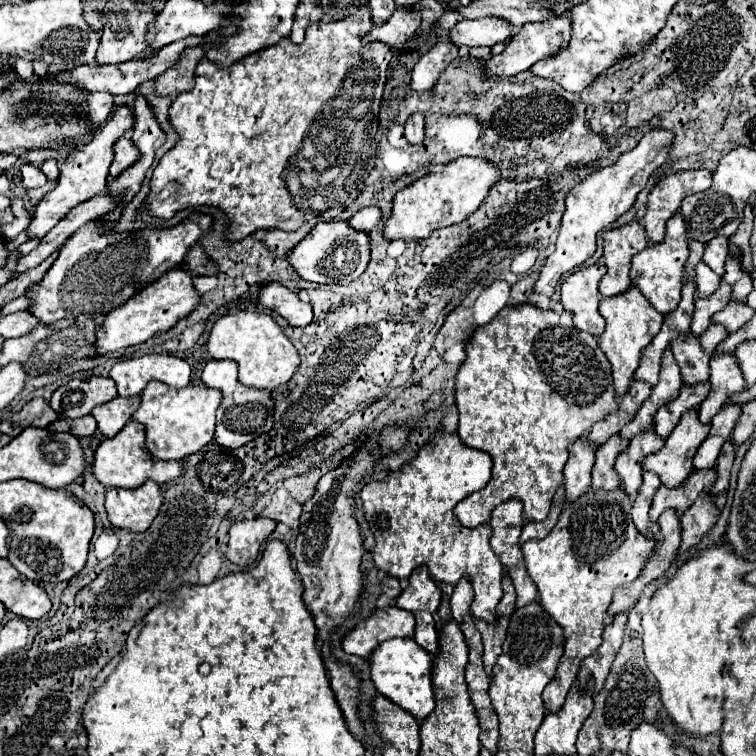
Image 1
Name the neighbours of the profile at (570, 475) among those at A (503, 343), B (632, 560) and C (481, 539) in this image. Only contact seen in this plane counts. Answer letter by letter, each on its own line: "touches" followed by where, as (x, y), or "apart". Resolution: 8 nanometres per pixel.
A: touches (567, 456)
B: touches (579, 496)
C: apart

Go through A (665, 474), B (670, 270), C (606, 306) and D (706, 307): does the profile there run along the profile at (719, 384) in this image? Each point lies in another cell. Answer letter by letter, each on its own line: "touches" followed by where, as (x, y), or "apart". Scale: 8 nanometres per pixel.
A: touches (699, 418)
B: apart
C: apart
D: apart

